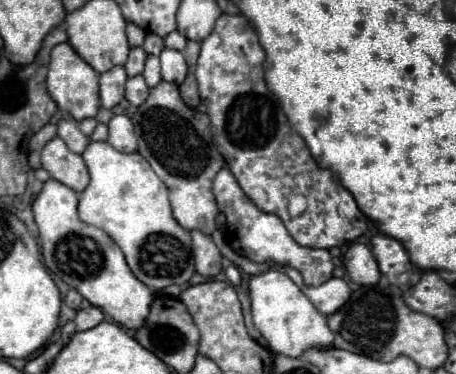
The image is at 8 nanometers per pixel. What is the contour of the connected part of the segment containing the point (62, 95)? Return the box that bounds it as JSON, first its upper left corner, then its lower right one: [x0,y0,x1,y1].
[46,42,100,120]

